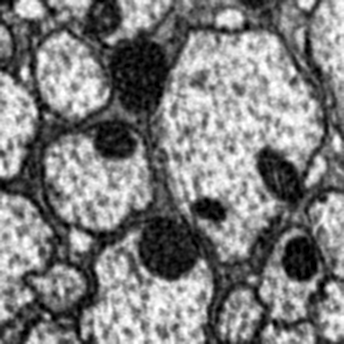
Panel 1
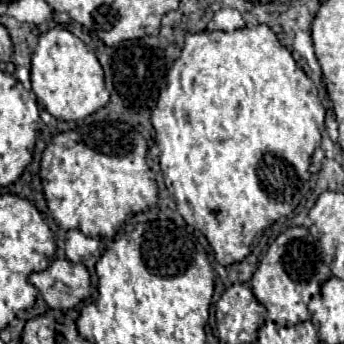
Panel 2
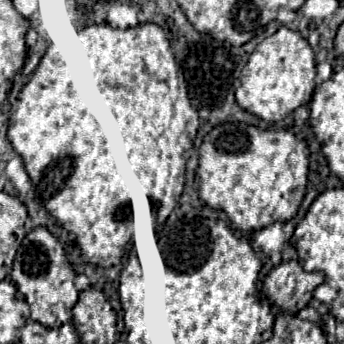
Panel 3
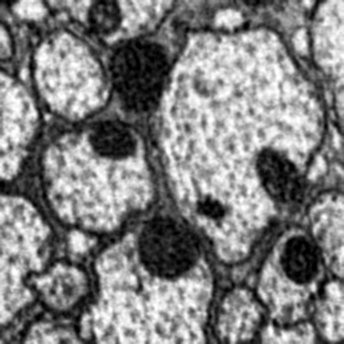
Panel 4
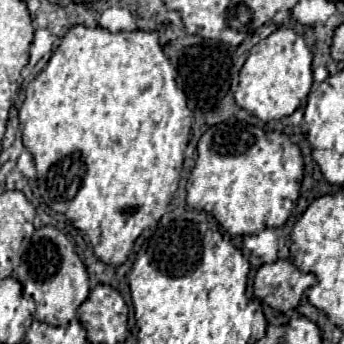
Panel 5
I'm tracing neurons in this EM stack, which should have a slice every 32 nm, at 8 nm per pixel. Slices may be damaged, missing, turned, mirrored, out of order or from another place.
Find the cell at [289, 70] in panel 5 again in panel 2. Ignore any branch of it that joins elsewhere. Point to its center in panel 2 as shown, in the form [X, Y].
[67, 77]

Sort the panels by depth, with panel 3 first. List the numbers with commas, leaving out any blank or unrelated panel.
3, 1, 4, 5, 2

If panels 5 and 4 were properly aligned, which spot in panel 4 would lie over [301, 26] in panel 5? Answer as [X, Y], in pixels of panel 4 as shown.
[42, 26]

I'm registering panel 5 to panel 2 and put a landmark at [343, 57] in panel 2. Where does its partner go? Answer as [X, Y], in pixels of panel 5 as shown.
[0, 57]

